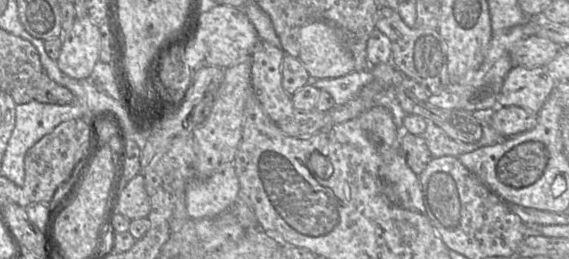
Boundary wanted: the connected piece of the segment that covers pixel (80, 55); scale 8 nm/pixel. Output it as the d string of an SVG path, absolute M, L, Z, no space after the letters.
M75 17L72 29L63 32L62 48L56 60L59 69L73 79L89 77L99 61L101 35L99 26L89 17Z

